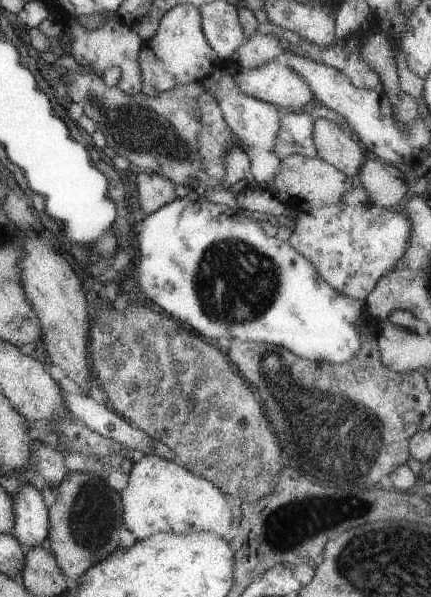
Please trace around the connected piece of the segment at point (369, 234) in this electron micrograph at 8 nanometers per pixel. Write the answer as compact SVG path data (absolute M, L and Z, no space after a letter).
M336 204L334 206L317 206L305 213L300 213L295 228L287 239L288 244L307 258L326 284L351 299L363 301L374 288L375 282L389 271L402 256L409 235L409 222L400 212L387 212L384 208L366 205Z

